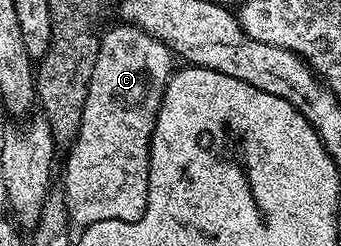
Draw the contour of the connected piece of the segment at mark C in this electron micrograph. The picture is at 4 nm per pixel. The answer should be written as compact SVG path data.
M118 23L115 29L101 34L96 67L92 67L92 79L82 108L80 131L74 144L69 146L70 158L66 161L64 192L70 220L75 226L85 227L101 221L139 221L144 215L148 203L150 140L154 134L154 121L175 69L176 58L170 48L135 25Z

